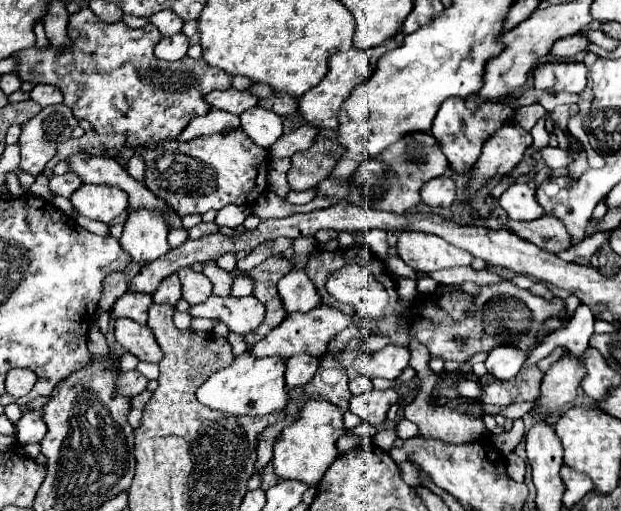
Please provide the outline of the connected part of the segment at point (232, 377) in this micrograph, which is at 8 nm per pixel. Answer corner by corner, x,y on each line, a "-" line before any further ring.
245,350
241,356
233,360
231,366
215,372
209,376
197,390
197,398
201,404
221,410
225,414
235,416
265,416
287,406
287,392
285,392
285,358
271,356
271,358
255,358
251,350

